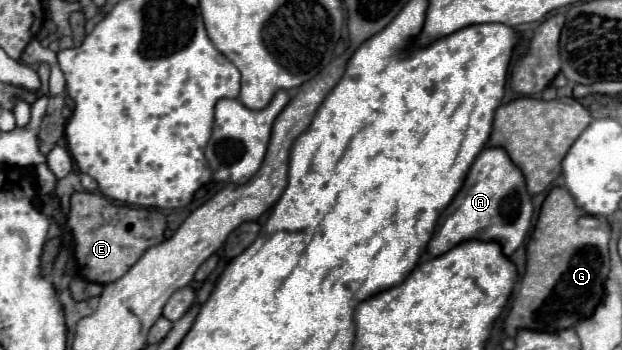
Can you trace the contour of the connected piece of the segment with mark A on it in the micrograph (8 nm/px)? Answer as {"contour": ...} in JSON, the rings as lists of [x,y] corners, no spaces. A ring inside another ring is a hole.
{"contour":[[[486,147],[470,167],[470,173],[460,193],[448,205],[442,219],[438,219],[436,231],[428,243],[428,253],[434,257],[442,255],[454,245],[468,239],[482,239],[482,241],[498,239],[504,245],[502,249],[504,255],[512,255],[522,245],[530,229],[532,215],[534,207],[520,167],[514,165],[506,149]]]}

